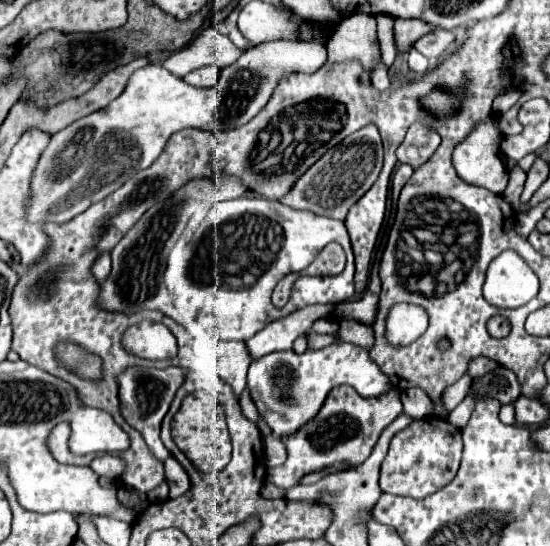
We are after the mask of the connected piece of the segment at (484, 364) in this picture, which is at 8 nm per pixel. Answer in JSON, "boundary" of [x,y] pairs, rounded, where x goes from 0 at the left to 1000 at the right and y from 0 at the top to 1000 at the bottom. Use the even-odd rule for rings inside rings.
{"boundary":[[[865,656],[865,659],[855,663],[851,689],[858,689],[858,692],[873,692],[873,689],[895,681],[895,674],[902,674],[902,670],[905,670],[905,667],[895,663],[895,659],[887,659],[887,656]]]}

